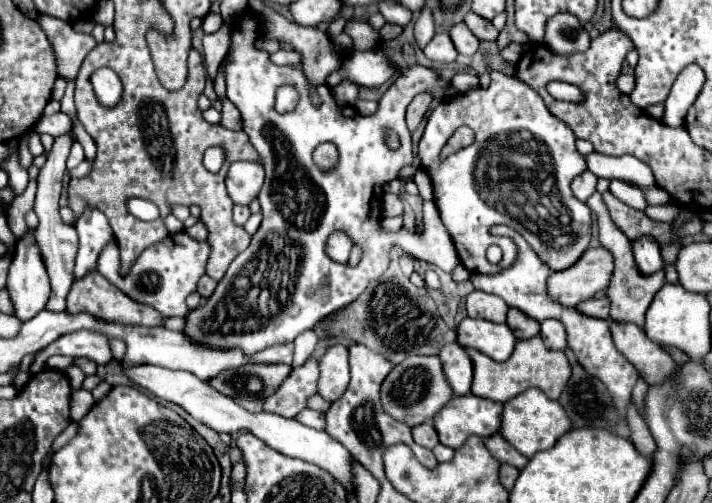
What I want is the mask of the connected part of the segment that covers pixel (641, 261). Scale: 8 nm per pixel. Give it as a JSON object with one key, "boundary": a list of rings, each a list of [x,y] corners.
{"boundary":[[[642,236],[642,240],[634,240],[632,252],[642,274],[654,274],[664,266],[662,254],[658,252],[658,246],[654,244],[654,240],[650,240],[650,236]]]}

